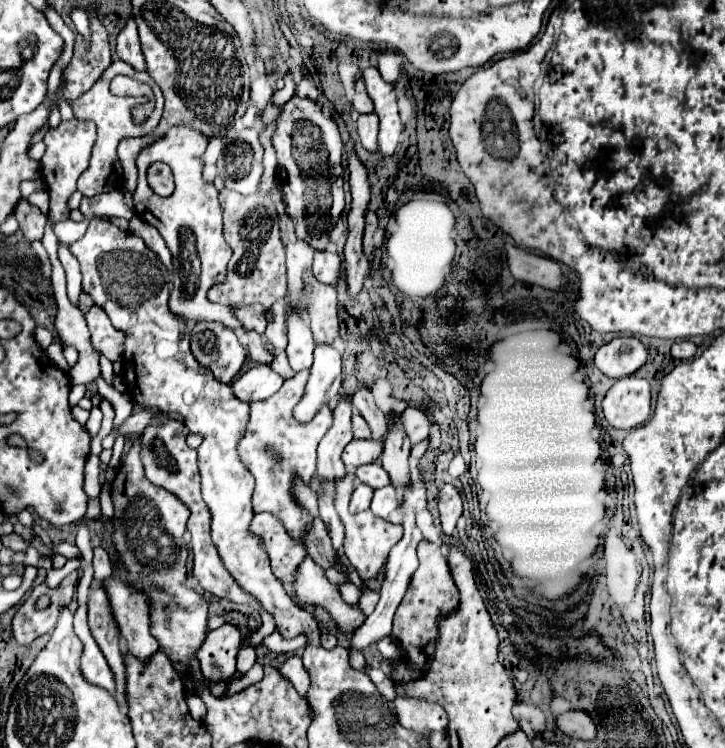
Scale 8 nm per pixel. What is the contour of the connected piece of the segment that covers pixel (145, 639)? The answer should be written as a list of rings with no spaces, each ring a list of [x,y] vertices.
[[[116,574],[102,584],[110,596],[110,606],[114,608],[114,618],[118,620],[122,638],[126,640],[126,650],[138,662],[148,664],[158,652],[158,642],[150,636],[150,614],[146,596],[134,590],[128,594],[128,586],[122,576]]]

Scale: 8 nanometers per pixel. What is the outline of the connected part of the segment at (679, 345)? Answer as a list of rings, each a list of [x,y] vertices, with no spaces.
[[[690,340],[676,342],[676,344],[672,346],[672,356],[674,356],[676,360],[690,360],[690,358],[694,358],[694,354],[696,354],[696,344],[690,342]]]

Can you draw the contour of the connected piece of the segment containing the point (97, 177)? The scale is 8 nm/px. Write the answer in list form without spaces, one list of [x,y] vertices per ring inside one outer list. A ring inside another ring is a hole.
[[[114,60],[110,64],[110,68],[102,74],[102,78],[84,94],[80,96],[74,104],[72,104],[72,110],[74,112],[74,118],[78,120],[94,120],[96,126],[98,126],[98,140],[96,140],[96,146],[92,150],[92,158],[90,158],[90,166],[82,172],[80,180],[78,180],[78,190],[84,194],[84,196],[96,196],[96,194],[102,194],[106,192],[108,188],[114,188],[114,190],[120,190],[122,188],[122,176],[120,176],[120,170],[118,170],[118,154],[116,154],[116,148],[122,140],[126,138],[134,138],[134,136],[146,136],[150,132],[154,132],[154,128],[158,126],[160,122],[160,116],[162,116],[162,108],[164,108],[164,98],[162,98],[162,92],[158,88],[158,84],[148,76],[148,72],[136,72],[134,68],[130,68],[126,62],[122,60]],[[118,74],[124,74],[124,76],[130,76],[130,78],[136,78],[140,82],[148,82],[152,86],[152,92],[154,92],[154,98],[156,98],[156,110],[154,114],[148,118],[146,124],[142,126],[136,126],[132,122],[132,106],[134,104],[140,104],[140,102],[148,102],[148,98],[132,98],[132,96],[114,96],[110,92],[110,82],[114,76]]]

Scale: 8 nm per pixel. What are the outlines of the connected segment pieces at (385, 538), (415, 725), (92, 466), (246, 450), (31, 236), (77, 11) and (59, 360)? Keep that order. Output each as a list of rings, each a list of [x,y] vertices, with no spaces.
[[[348,474],[344,480],[338,480],[338,484],[336,484],[336,510],[346,526],[344,554],[350,560],[350,564],[358,570],[360,578],[368,580],[368,578],[374,578],[378,574],[378,570],[386,564],[386,556],[390,554],[390,548],[402,538],[402,526],[394,526],[382,518],[376,518],[370,510],[358,514],[348,512],[348,500],[354,490],[354,480],[356,480],[354,474]]]
[[[394,698],[398,722],[414,732],[434,732],[446,730],[446,712],[438,708],[438,704],[430,704],[426,700],[406,700]]]
[[[89,454],[86,459],[86,494],[90,498],[98,498],[100,496],[100,488],[102,488],[102,482],[100,482],[100,459],[99,456]]]
[[[302,370],[292,378],[284,380],[282,388],[274,396],[260,402],[250,402],[250,420],[246,424],[242,440],[238,442],[238,456],[256,480],[256,488],[252,494],[252,510],[264,510],[274,514],[284,524],[290,538],[298,540],[302,546],[306,532],[312,524],[312,516],[294,500],[292,480],[300,478],[306,486],[310,486],[310,480],[316,472],[318,442],[332,426],[332,410],[328,406],[322,408],[310,424],[298,424],[292,418],[292,408],[302,398],[306,380],[308,370]]]
[[[20,200],[18,210],[16,210],[14,216],[20,222],[20,230],[22,230],[22,234],[28,242],[42,240],[44,226],[46,226],[46,216],[38,208],[30,206],[26,200]]]
[[[74,4],[74,8],[70,8],[70,16],[72,16],[72,22],[74,22],[74,26],[76,26],[76,30],[84,36],[84,38],[88,38],[90,36],[90,22],[88,22],[88,14],[86,14],[86,10],[84,8],[80,8],[78,4]]]
[[[56,340],[56,342],[52,342],[48,348],[46,348],[46,354],[48,354],[48,358],[56,364],[56,366],[62,366],[62,370],[66,372],[68,370],[68,364],[66,364],[66,360],[64,360],[64,356],[62,356],[62,344]]]

